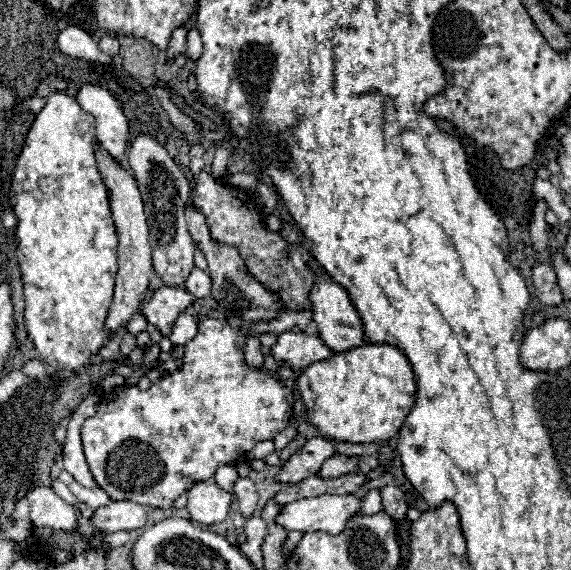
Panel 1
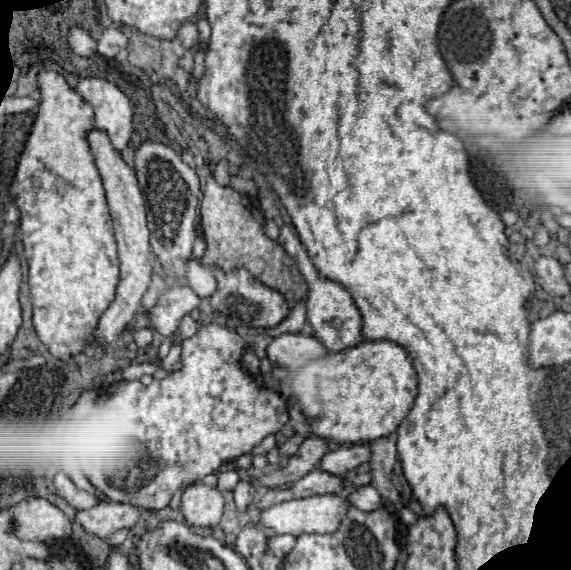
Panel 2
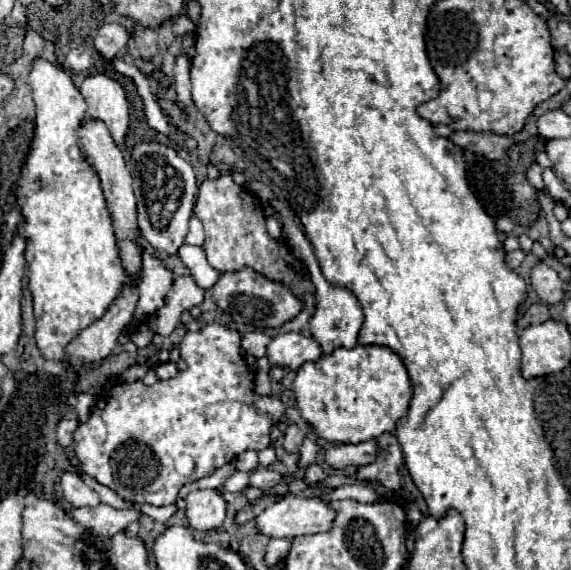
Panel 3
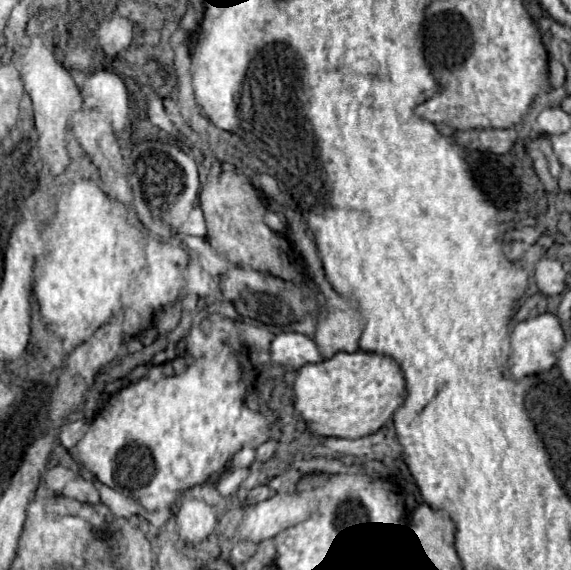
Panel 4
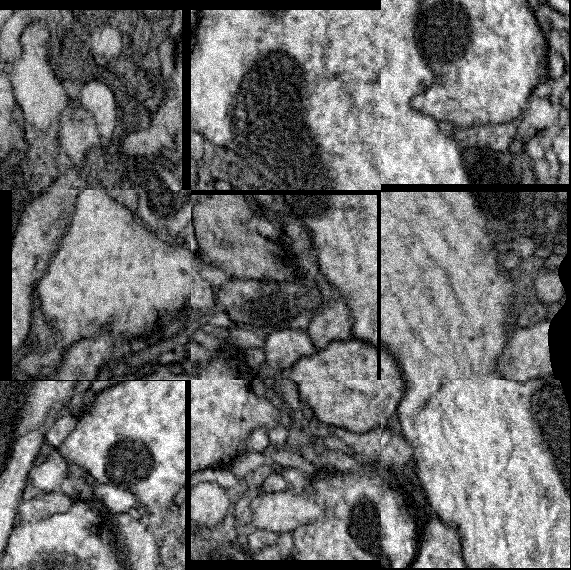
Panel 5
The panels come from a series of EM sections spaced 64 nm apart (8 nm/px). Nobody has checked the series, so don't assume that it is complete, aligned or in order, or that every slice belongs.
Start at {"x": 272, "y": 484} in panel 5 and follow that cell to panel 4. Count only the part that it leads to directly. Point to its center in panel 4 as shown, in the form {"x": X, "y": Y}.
{"x": 259, "y": 494}

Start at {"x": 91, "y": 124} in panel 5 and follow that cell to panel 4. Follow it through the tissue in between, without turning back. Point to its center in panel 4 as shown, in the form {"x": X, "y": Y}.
{"x": 95, "y": 134}

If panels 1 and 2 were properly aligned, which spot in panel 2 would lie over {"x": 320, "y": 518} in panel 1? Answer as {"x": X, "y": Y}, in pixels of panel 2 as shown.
{"x": 319, "y": 518}

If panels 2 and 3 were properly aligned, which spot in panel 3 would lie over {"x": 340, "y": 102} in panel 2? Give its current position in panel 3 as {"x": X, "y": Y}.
{"x": 337, "y": 106}

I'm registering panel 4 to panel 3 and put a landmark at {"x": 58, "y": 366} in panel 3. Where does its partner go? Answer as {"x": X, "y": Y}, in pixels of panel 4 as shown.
{"x": 65, "y": 373}

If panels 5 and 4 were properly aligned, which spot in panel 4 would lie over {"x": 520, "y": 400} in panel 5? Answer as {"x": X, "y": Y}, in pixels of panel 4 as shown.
{"x": 514, "y": 399}

